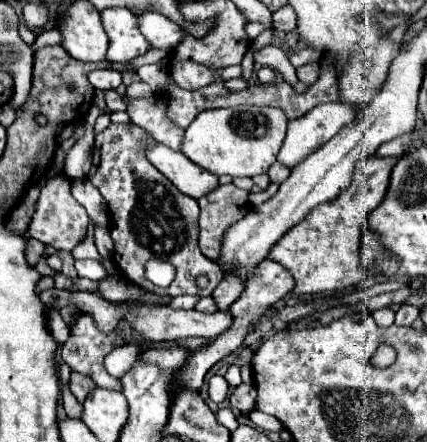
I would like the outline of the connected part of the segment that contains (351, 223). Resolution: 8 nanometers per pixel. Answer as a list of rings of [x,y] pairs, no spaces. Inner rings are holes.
[[[369,156],[359,160],[355,164],[351,186],[345,188],[333,202],[325,202],[313,208],[281,238],[281,242],[273,246],[269,258],[291,270],[295,278],[295,294],[335,292],[359,284],[365,278],[365,268],[359,258],[359,240],[367,222],[367,212],[371,212],[385,196],[393,164],[395,158]]]

